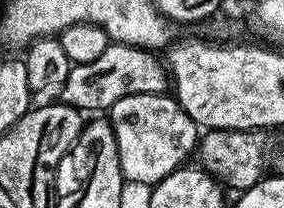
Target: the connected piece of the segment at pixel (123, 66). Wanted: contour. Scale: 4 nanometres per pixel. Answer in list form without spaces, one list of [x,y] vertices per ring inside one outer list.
[[[113,42],[103,56],[88,64],[70,65],[67,80],[60,83],[60,101],[66,106],[74,106],[76,110],[88,112],[107,112],[123,96],[139,96],[140,94],[165,94],[167,90],[167,66],[161,62],[152,50],[144,50],[138,46],[124,46],[121,42]]]

